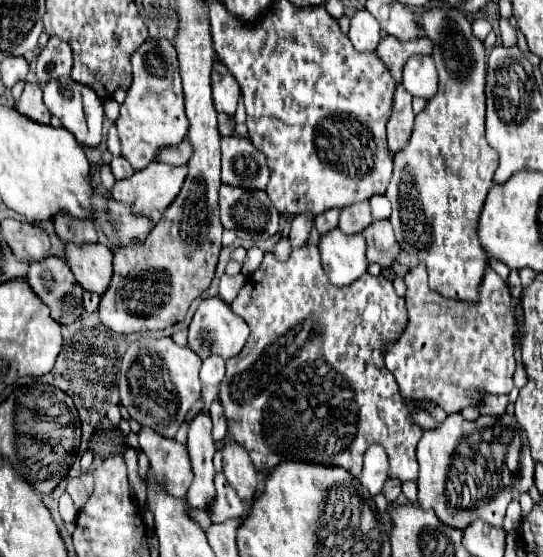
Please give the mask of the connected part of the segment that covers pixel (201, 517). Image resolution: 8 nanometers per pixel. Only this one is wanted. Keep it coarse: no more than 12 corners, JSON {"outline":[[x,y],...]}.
{"outline":[[192,507],[190,517],[200,523],[204,531],[210,529],[208,513],[204,509]]}

